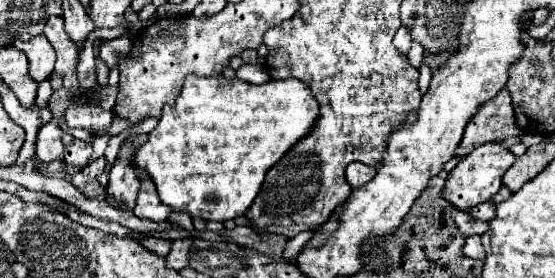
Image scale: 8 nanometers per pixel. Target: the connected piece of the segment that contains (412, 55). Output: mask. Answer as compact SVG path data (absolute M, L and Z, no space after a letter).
M413 41L407 57L411 65L419 68L421 62L424 60L424 48L416 41Z

